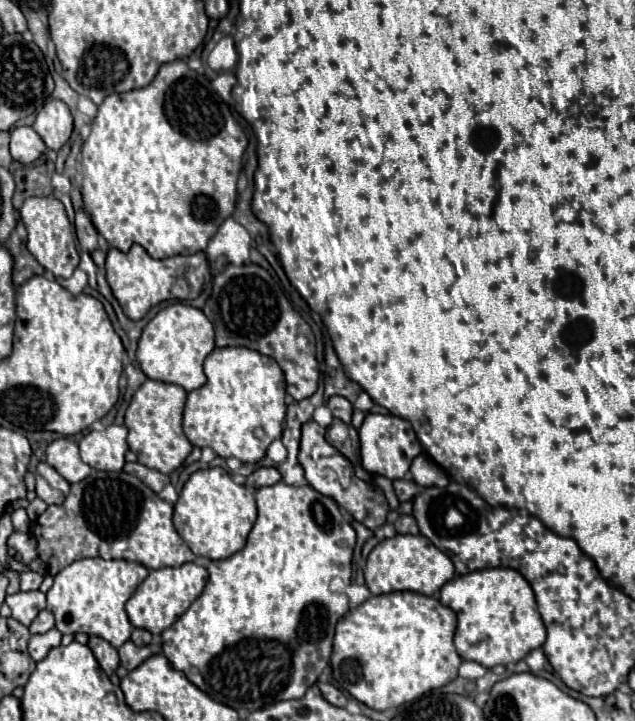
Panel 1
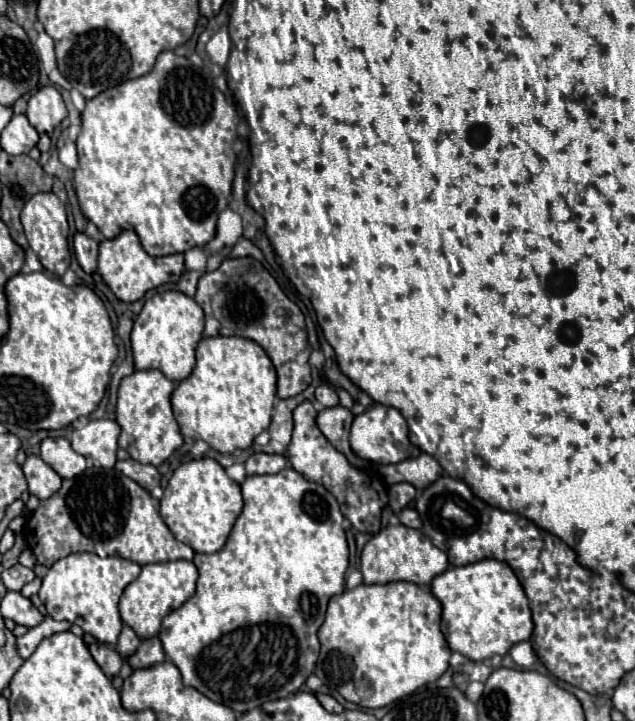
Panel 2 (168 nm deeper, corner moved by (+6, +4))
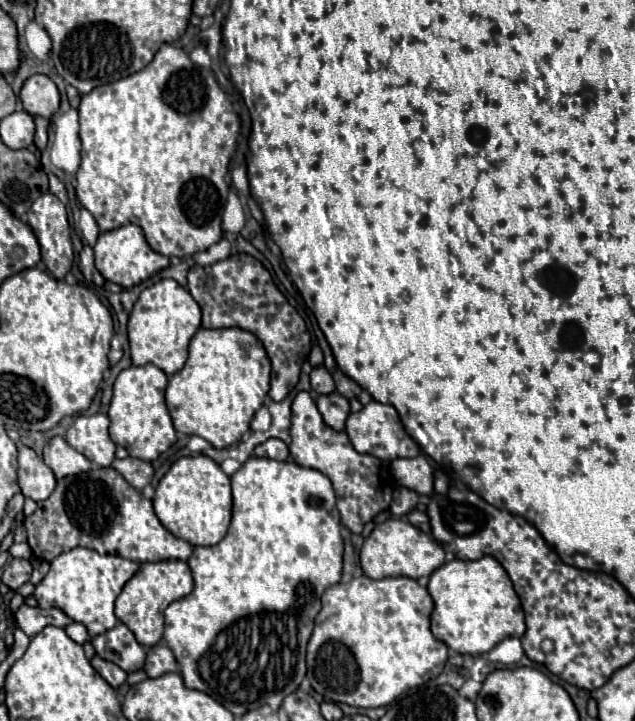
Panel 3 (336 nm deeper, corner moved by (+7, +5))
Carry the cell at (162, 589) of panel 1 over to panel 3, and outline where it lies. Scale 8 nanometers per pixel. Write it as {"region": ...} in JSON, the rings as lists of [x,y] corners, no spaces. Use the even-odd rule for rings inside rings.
{"region":[[[163,560],[141,564],[137,574],[123,586],[123,592],[115,600],[115,616],[135,634],[137,642],[145,648],[151,648],[163,638],[163,610],[187,596],[193,590],[193,578],[187,562],[181,560]]]}

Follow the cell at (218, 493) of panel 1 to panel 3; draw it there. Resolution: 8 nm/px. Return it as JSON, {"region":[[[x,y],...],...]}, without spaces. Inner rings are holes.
{"region":[[[187,456],[179,458],[169,472],[161,478],[155,488],[153,508],[159,522],[177,538],[191,546],[213,546],[217,544],[231,524],[231,482],[217,462],[209,456]]]}

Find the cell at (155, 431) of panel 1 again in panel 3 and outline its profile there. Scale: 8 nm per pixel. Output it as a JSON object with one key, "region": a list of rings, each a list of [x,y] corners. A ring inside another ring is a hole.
{"region":[[[155,364],[129,366],[115,380],[113,400],[109,406],[109,436],[115,444],[123,446],[133,458],[151,462],[159,458],[171,444],[177,442],[177,432],[165,406],[165,388],[167,376]]]}

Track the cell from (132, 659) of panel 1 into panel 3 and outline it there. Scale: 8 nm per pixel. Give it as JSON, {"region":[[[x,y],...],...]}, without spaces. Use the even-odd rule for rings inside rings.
{"region":[[[157,644],[147,652],[145,672],[147,672],[149,678],[159,678],[167,672],[179,672],[179,666],[177,666],[177,660],[175,660],[173,652],[167,646]]]}

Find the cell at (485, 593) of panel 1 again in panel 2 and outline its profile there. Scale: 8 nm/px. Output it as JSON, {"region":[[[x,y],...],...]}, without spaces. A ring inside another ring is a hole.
{"region":[[[484,559],[464,567],[450,567],[432,581],[432,593],[442,603],[440,629],[452,651],[472,661],[506,655],[518,641],[528,641],[534,631],[526,593],[514,571],[494,559]]]}

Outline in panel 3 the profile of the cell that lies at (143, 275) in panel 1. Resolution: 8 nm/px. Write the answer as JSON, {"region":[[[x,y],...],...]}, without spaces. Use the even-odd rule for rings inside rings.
{"region":[[[127,224],[109,232],[101,232],[97,238],[97,244],[93,246],[95,250],[95,266],[97,270],[115,284],[121,284],[123,288],[131,288],[143,280],[147,280],[151,274],[163,270],[169,266],[169,258],[163,254],[157,254],[151,250],[147,244],[143,230],[137,224]]]}

